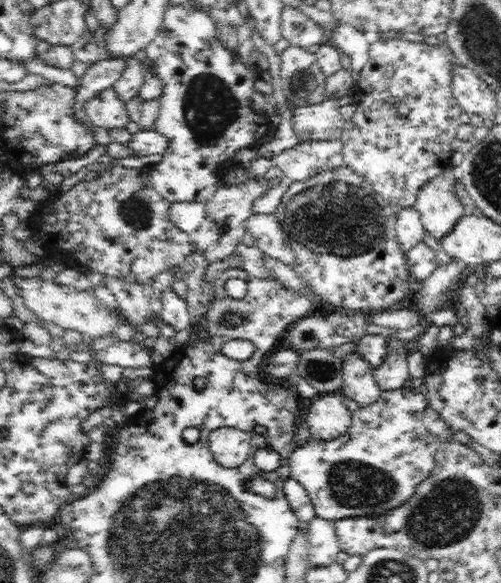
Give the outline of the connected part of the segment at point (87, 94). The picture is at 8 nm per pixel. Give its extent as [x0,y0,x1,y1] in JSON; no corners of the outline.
[73,57,126,127]

